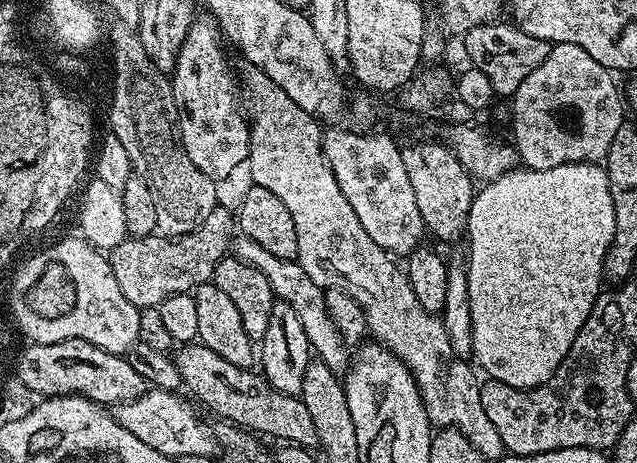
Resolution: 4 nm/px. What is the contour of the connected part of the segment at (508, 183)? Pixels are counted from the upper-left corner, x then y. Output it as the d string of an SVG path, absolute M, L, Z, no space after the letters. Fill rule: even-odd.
M568 162L546 170L531 170L514 168L497 178L488 179L485 186L476 191L469 216L465 219L467 239L469 238L469 262L467 261L467 292L471 306L471 340L473 341L472 357L477 358L476 365L486 370L489 378L499 380L520 390L530 390L541 386L559 368L559 364L567 356L579 328L587 320L598 294L602 293L603 275L605 272L605 257L615 234L615 204L609 191L609 177L604 165L597 162Z

